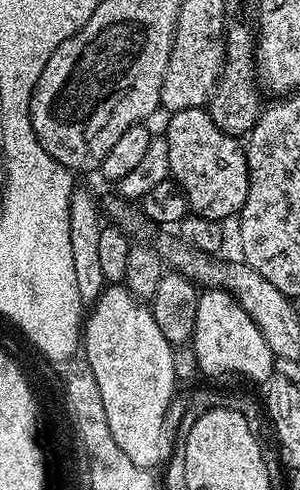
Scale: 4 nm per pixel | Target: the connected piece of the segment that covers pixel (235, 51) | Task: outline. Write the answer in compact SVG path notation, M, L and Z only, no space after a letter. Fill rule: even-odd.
M229 21L224 28L224 66L220 69L220 78L206 109L214 124L222 128L222 132L233 136L247 136L252 133L254 124L260 118L261 87L258 85L254 55L256 52L256 34L244 22Z

